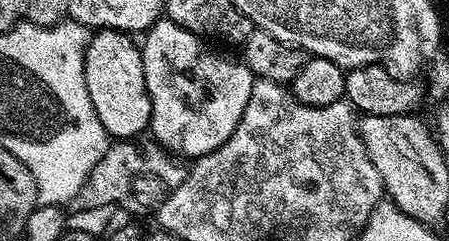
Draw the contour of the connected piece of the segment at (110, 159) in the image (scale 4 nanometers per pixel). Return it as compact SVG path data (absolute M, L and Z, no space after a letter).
M120 139L109 144L106 155L90 171L88 181L80 188L70 205L76 209L104 209L107 205L121 205L132 213L155 210L184 182L186 165L161 145L135 145L132 139Z

